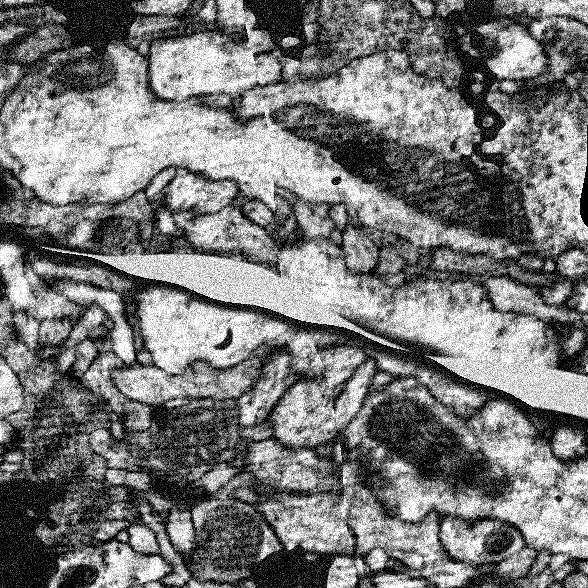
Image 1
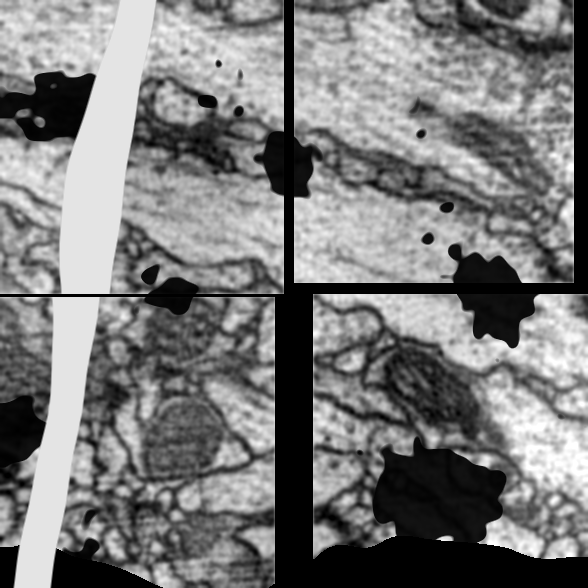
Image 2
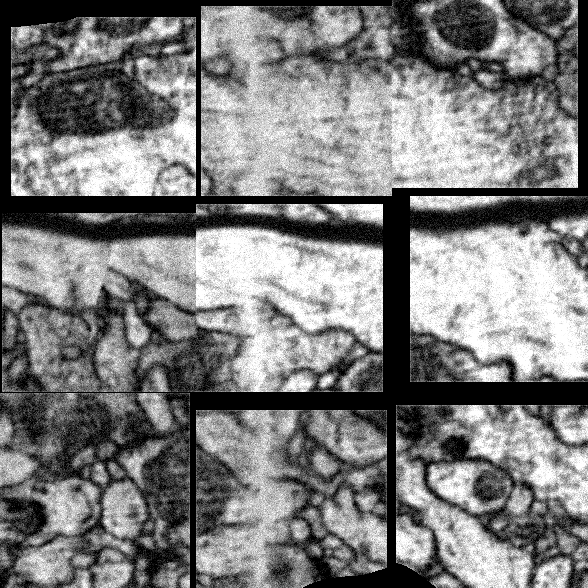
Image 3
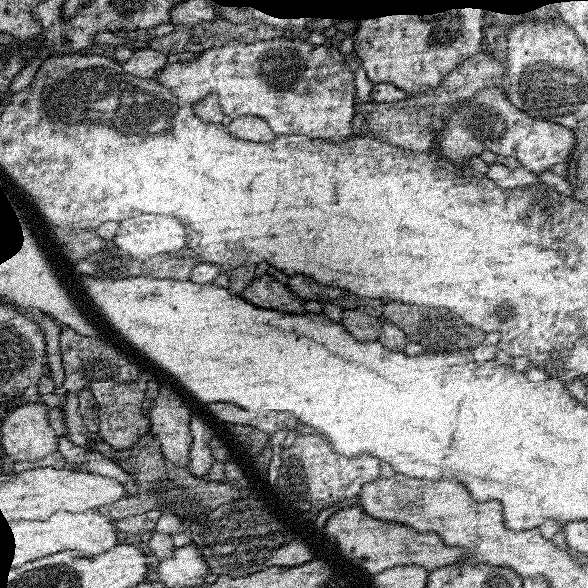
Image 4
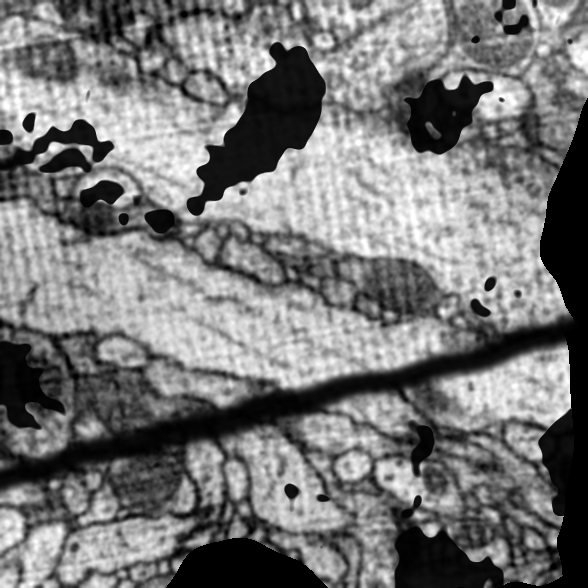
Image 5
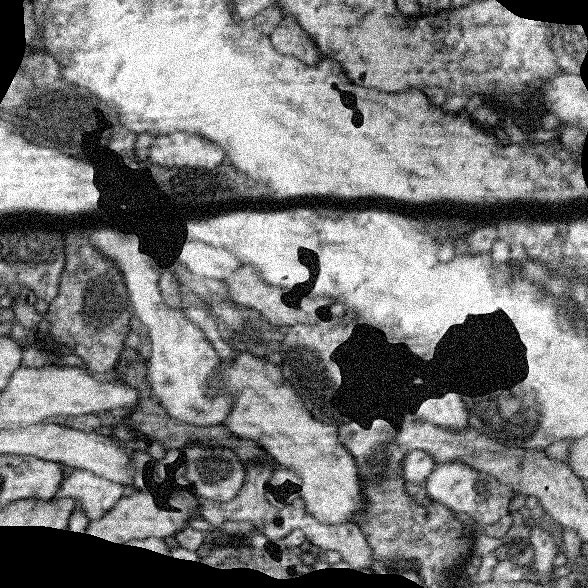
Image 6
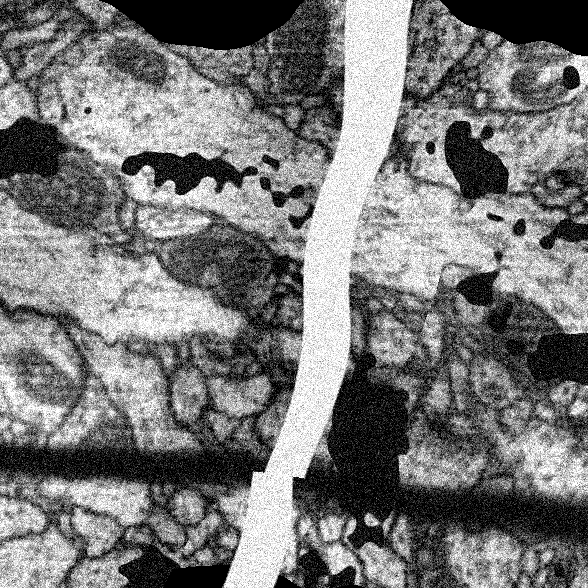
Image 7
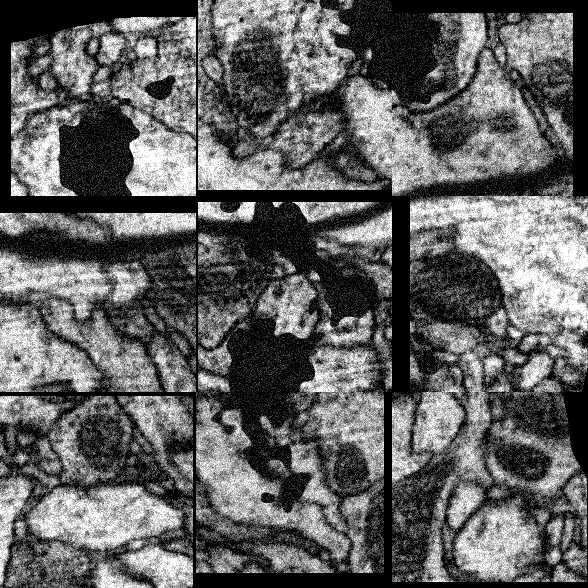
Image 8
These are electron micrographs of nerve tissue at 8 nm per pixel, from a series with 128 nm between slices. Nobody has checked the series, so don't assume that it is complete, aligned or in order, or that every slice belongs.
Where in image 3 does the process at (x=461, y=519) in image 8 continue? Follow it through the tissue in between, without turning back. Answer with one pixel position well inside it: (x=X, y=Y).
(x=366, y=502)

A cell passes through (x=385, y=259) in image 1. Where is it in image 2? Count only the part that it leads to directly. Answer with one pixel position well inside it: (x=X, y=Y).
(x=391, y=180)

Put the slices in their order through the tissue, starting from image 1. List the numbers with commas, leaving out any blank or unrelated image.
1, 2, 3, 4, 5, 6, 7, 8

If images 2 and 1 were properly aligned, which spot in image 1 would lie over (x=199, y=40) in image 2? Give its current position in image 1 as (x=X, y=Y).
(x=216, y=129)

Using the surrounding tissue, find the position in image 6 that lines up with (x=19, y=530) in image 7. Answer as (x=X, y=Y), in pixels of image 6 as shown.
(x=23, y=486)

